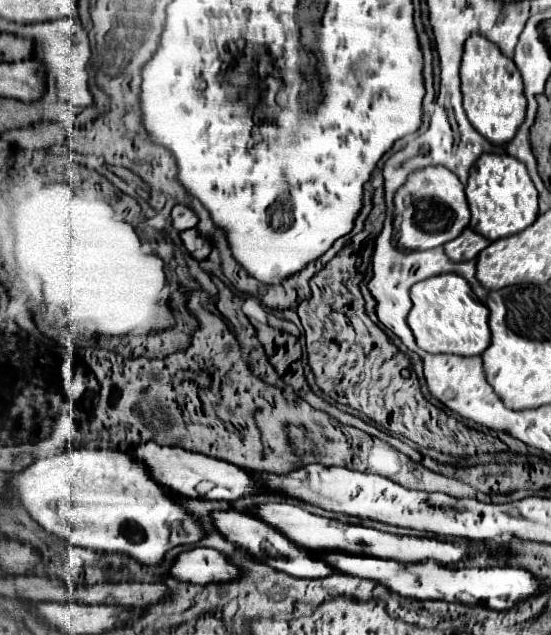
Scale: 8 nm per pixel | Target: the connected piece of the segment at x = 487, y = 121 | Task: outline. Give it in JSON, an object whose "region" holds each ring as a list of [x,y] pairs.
{"region":[[[470,35],[464,43],[464,55],[460,65],[464,111],[474,125],[474,129],[494,145],[508,143],[520,123],[524,121],[526,99],[524,99],[524,81],[514,61],[504,57],[496,43],[488,41],[482,35]]]}

